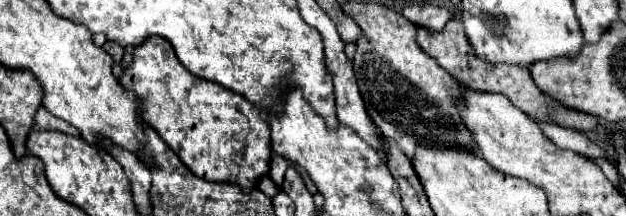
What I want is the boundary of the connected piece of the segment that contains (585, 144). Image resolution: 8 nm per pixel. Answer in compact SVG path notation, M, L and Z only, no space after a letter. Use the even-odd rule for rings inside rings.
M537 121L537 123L541 125L541 131L543 131L557 147L569 149L569 151L575 151L575 153L581 153L581 155L587 155L587 157L605 157L605 153L603 153L591 139L587 139L583 133L573 131L573 129L567 129L567 127L559 127L559 125L555 125L555 123L541 123L541 121Z

